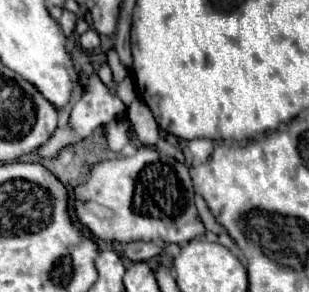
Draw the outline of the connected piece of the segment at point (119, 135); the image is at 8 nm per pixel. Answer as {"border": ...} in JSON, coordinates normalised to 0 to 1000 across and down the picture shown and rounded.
{"border":[[[366,411],[359,425],[346,425],[353,452],[346,452],[346,493],[359,507],[359,521],[385,527],[398,514],[405,493],[417,493],[417,466],[411,466],[411,432],[385,411]]]}

